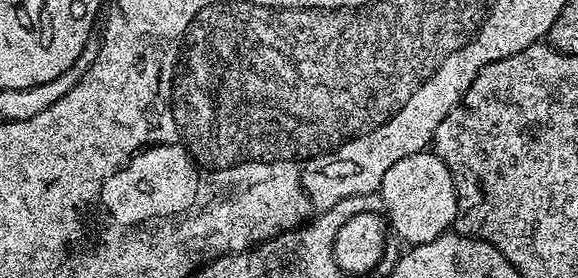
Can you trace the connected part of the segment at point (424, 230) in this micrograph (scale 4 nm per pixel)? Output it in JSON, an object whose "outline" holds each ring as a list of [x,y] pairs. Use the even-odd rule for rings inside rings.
{"outline":[[[425,150],[410,154],[410,158],[394,162],[394,166],[386,170],[386,178],[382,178],[378,195],[384,204],[384,214],[388,218],[391,231],[405,245],[434,242],[434,238],[443,236],[455,225],[454,182],[450,178],[450,170],[446,170],[446,162],[442,162],[442,158],[438,158],[435,151]]]}

